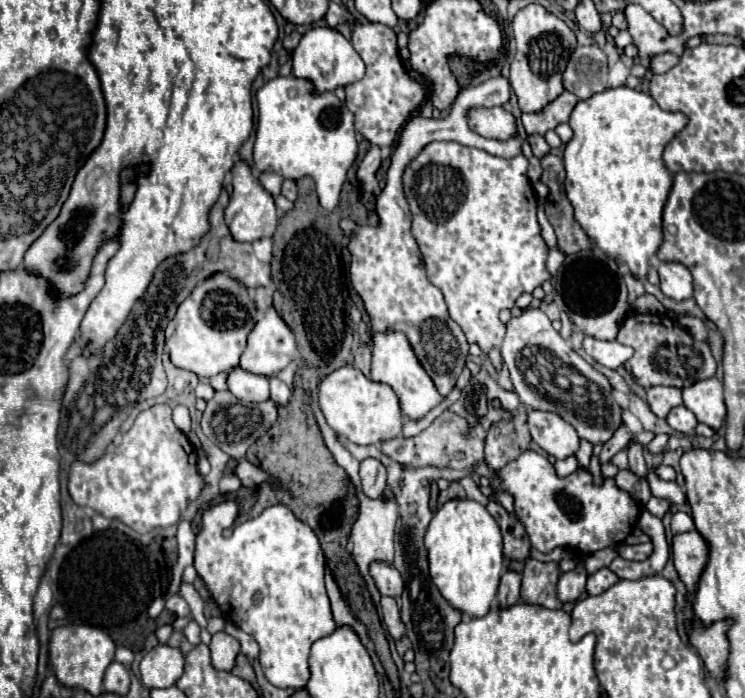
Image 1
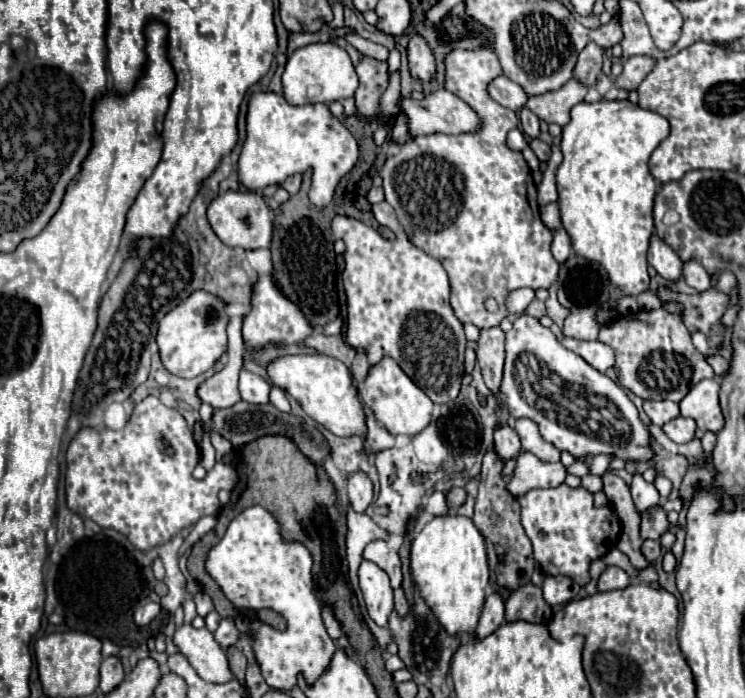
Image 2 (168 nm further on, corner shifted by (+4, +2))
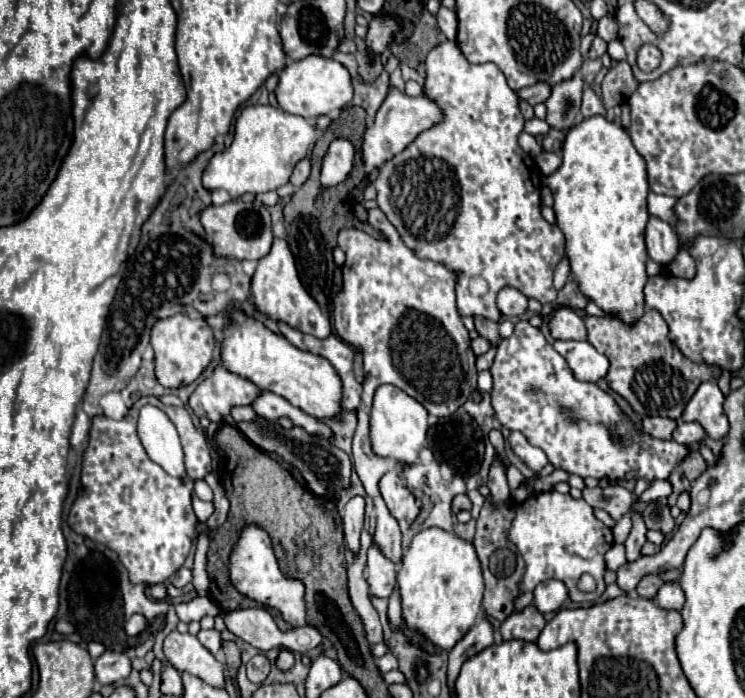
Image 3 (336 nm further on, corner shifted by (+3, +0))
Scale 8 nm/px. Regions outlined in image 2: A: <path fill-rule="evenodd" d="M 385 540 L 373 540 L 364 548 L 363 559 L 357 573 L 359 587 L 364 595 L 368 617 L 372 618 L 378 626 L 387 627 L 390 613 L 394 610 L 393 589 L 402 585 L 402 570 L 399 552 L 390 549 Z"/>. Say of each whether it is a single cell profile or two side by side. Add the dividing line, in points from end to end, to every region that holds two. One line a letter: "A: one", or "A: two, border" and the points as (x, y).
A: two, border (363, 559), (373, 561), (387, 575), (389, 583), (393, 588)

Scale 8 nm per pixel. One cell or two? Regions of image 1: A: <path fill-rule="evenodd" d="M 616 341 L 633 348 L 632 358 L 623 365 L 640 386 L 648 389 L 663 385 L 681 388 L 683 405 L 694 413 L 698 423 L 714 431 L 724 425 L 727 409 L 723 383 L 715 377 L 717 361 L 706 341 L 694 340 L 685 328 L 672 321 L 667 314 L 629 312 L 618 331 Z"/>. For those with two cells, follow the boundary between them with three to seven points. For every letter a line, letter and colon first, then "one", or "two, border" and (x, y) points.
A: two, border (714, 377), (697, 379), (681, 389)

